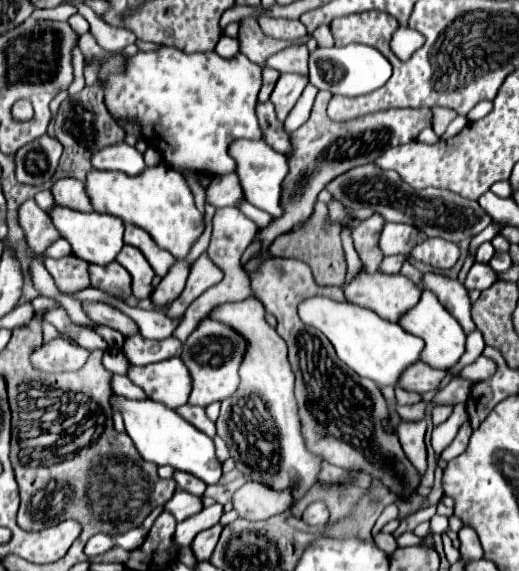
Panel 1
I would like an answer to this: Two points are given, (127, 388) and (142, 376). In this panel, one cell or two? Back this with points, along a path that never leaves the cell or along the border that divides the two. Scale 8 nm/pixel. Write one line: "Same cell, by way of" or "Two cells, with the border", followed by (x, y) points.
Two cells, with the border (128, 376), (130, 378), (130, 381), (132, 381), (134, 385), (141, 387), (146, 392), (146, 395), (148, 395), (149, 398)

